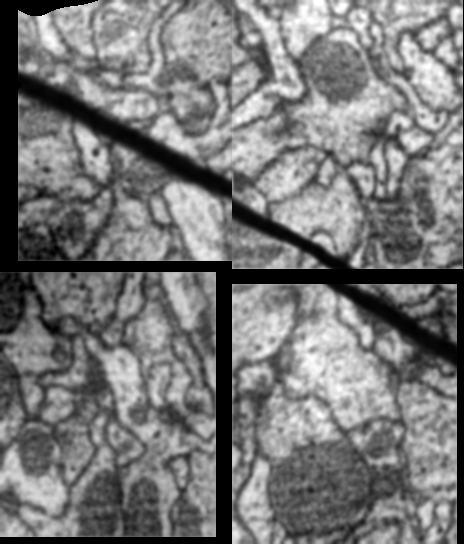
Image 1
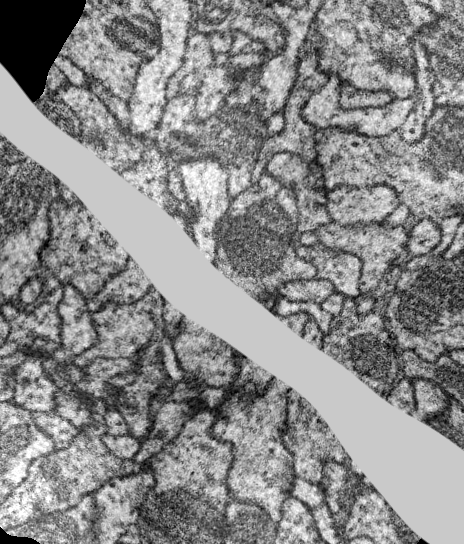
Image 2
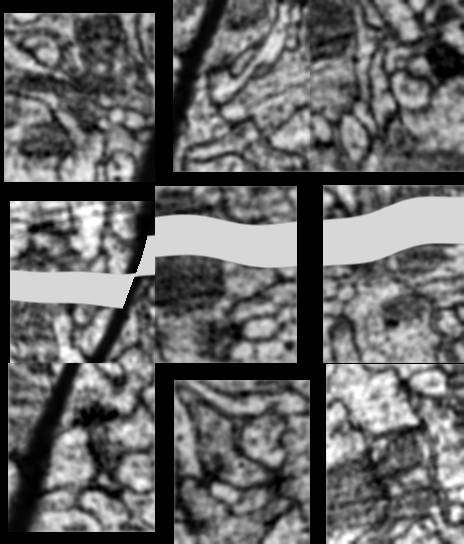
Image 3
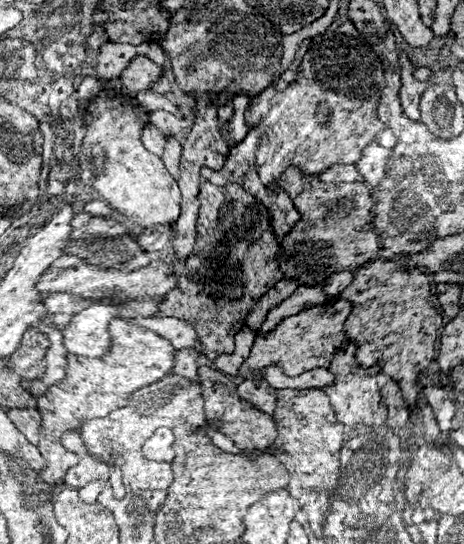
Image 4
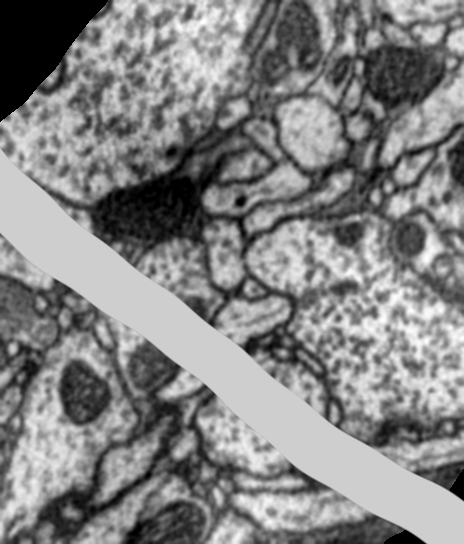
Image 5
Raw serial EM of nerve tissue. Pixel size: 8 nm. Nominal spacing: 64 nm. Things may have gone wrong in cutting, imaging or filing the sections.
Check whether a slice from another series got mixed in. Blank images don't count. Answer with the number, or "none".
5

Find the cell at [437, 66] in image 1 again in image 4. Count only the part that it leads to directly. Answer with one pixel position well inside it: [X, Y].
[402, 9]

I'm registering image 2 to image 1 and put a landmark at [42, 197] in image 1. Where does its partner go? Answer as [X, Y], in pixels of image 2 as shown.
[85, 93]

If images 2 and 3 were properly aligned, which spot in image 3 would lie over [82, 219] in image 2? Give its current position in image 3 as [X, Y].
[97, 329]

